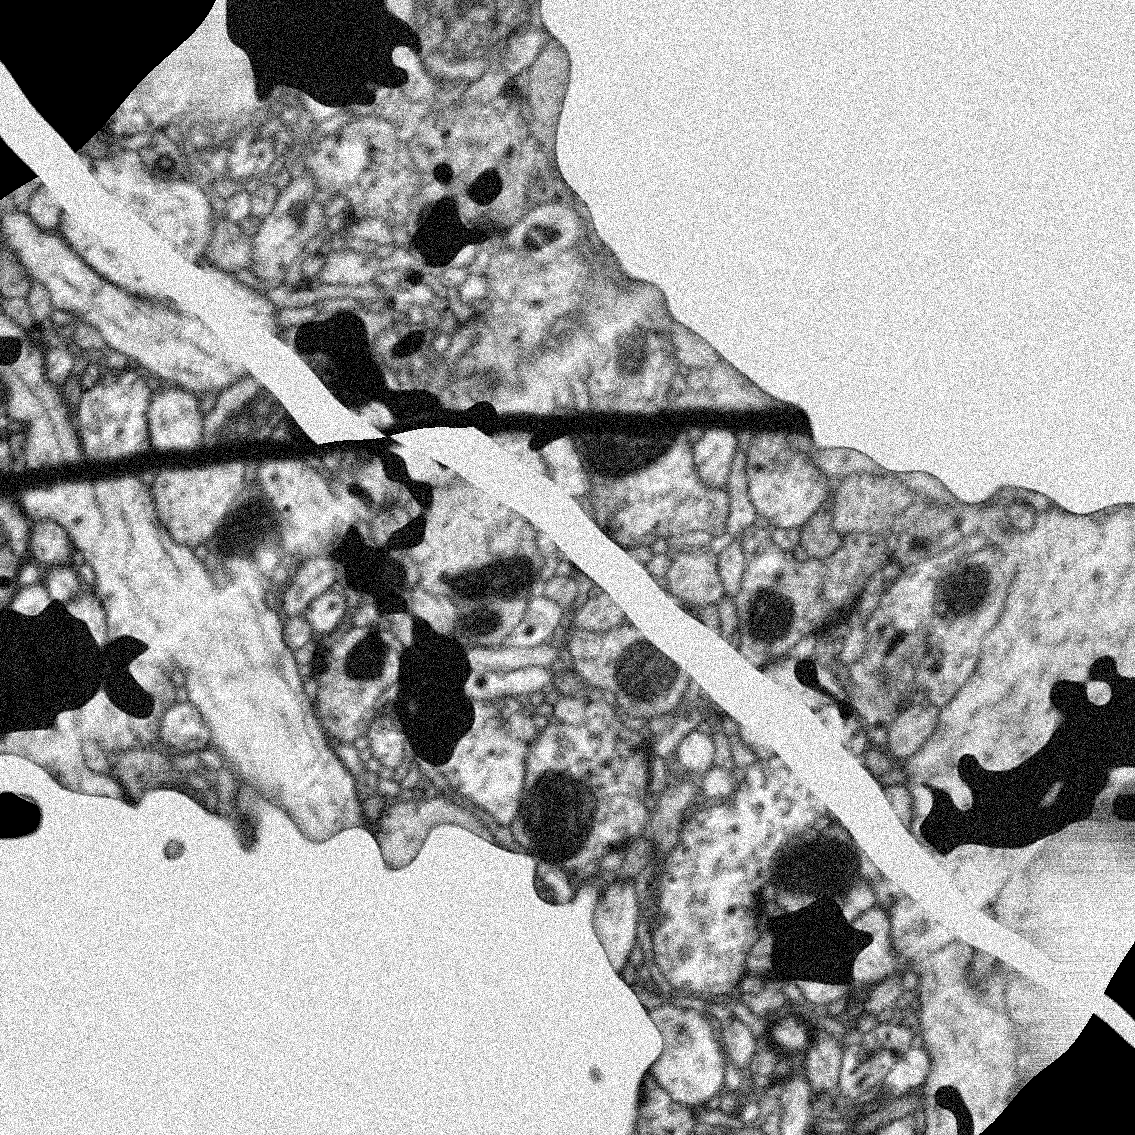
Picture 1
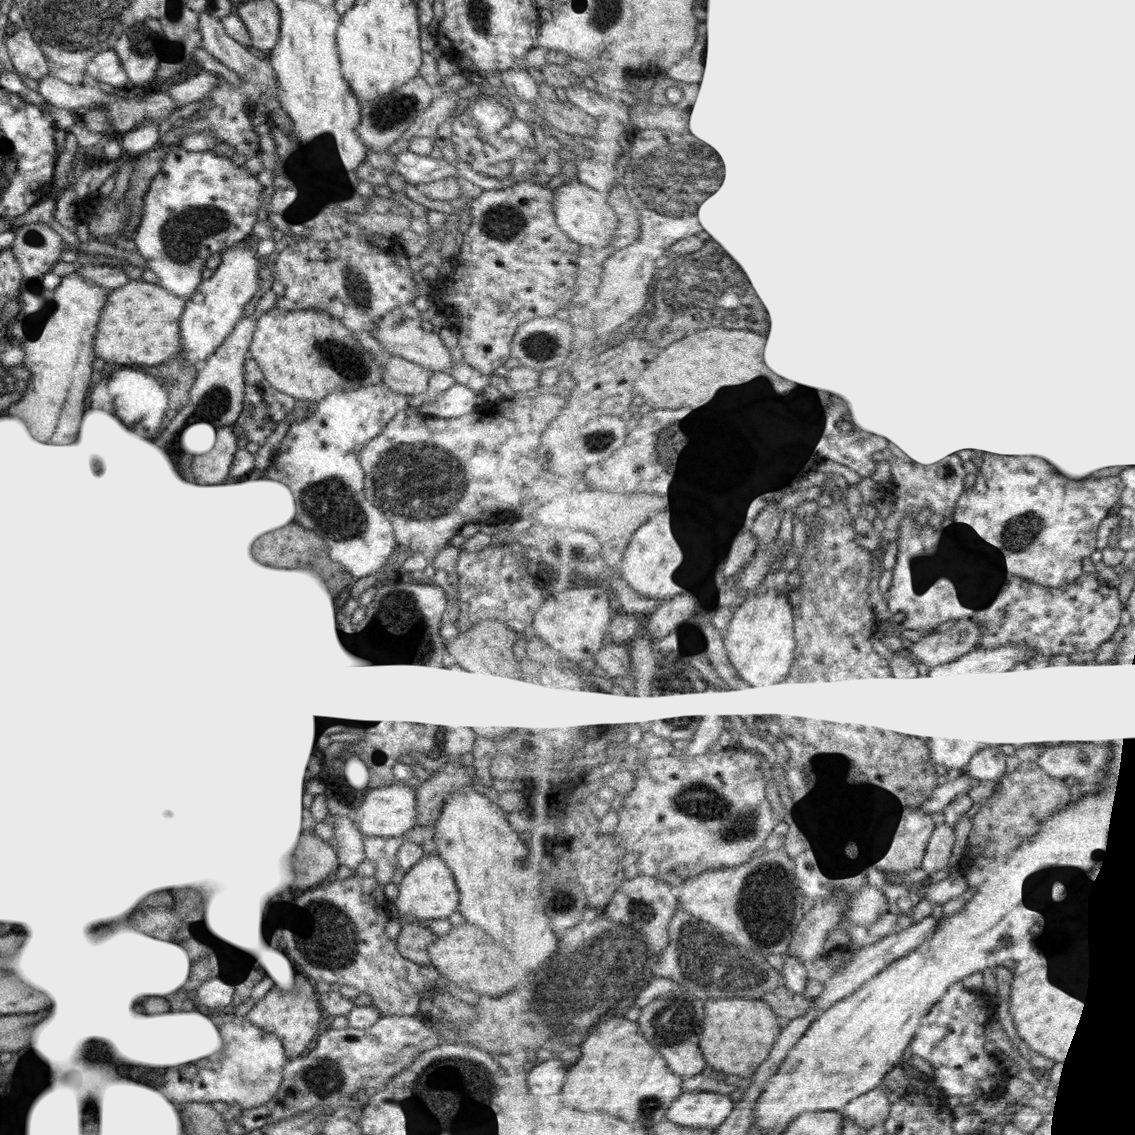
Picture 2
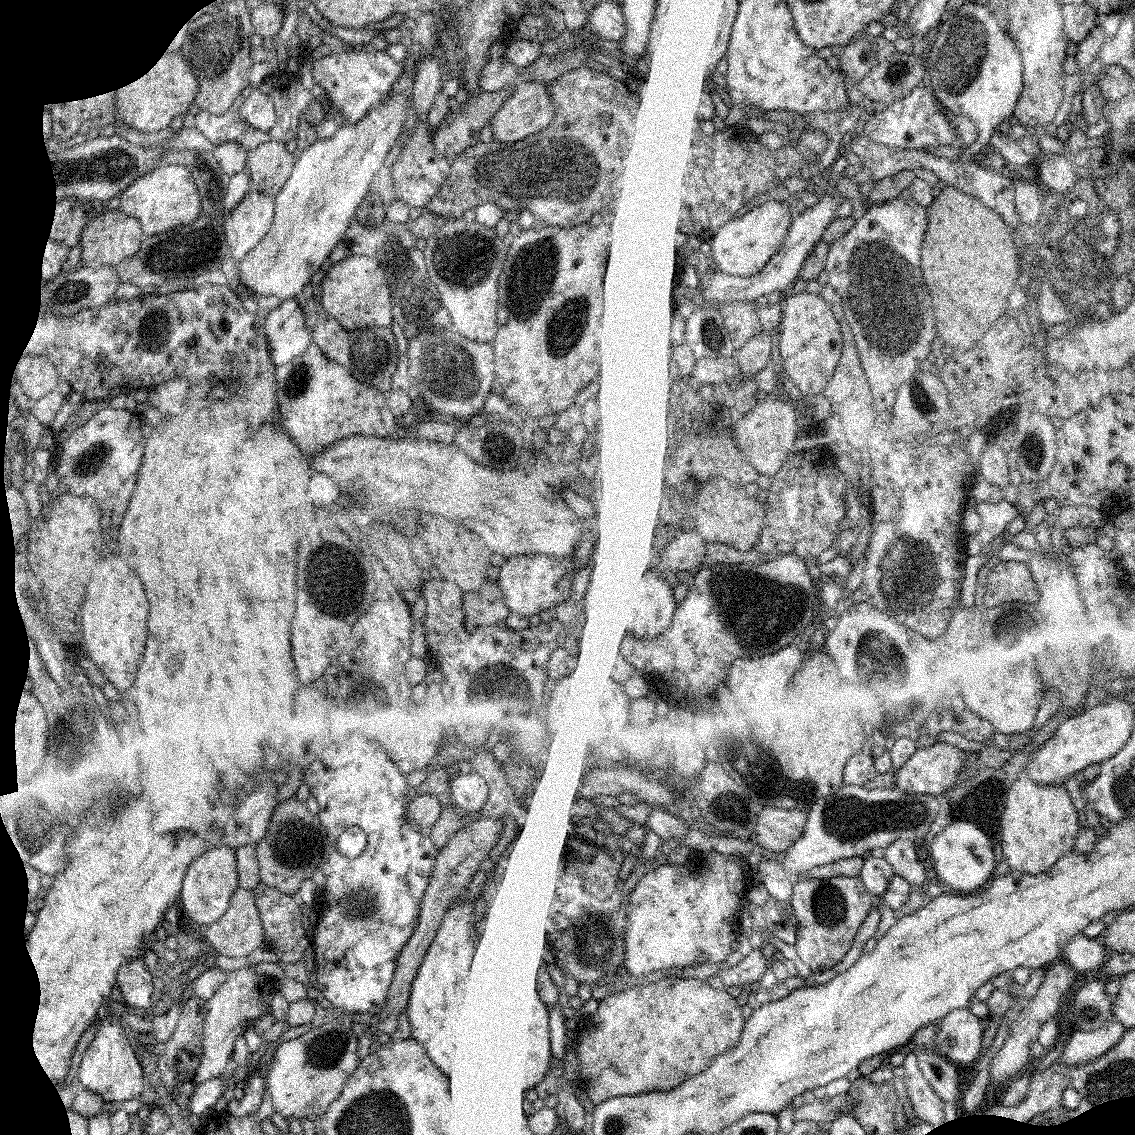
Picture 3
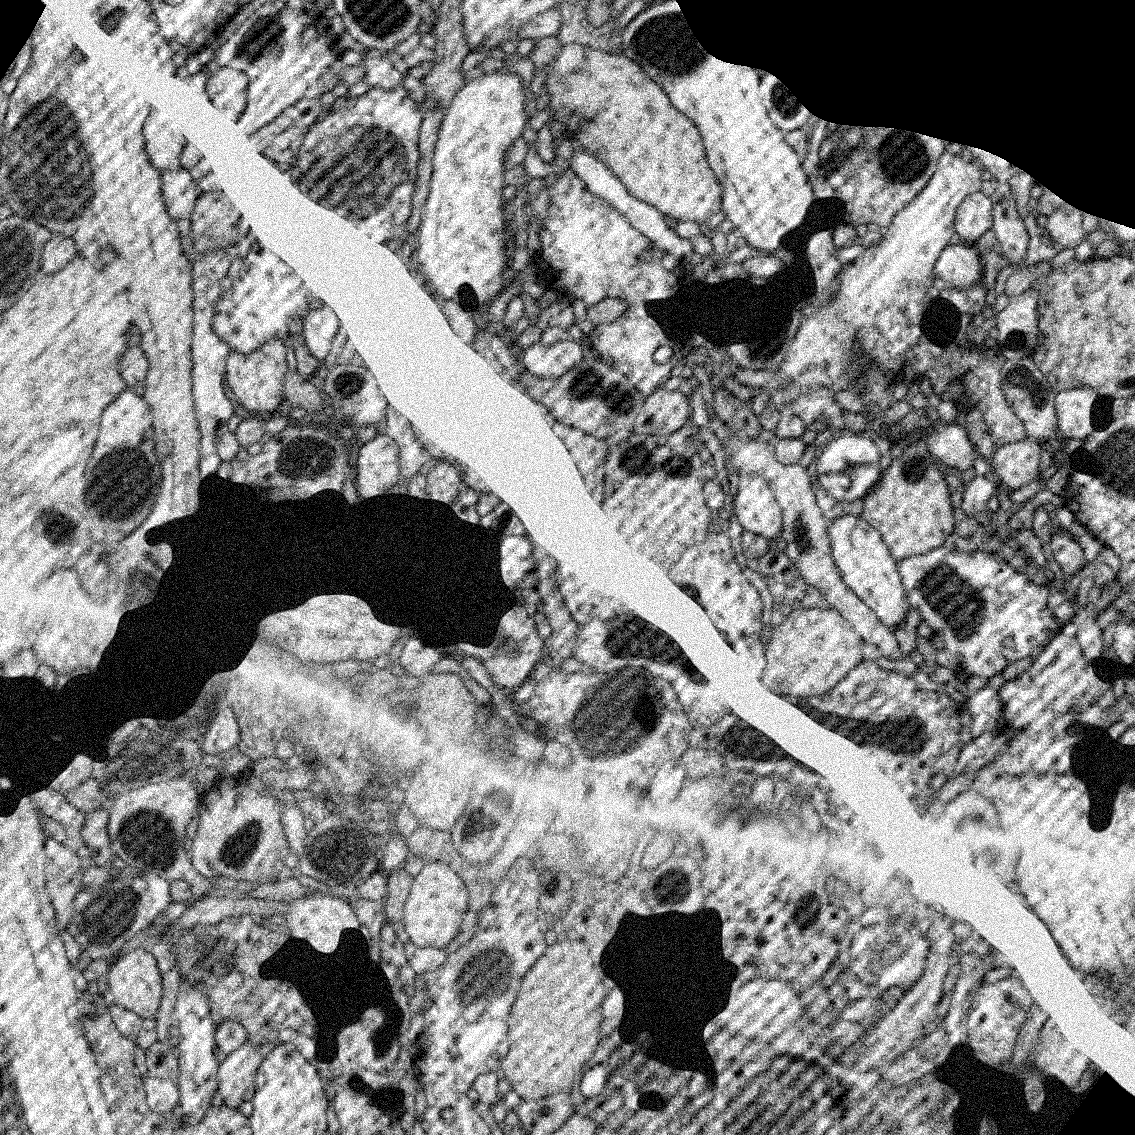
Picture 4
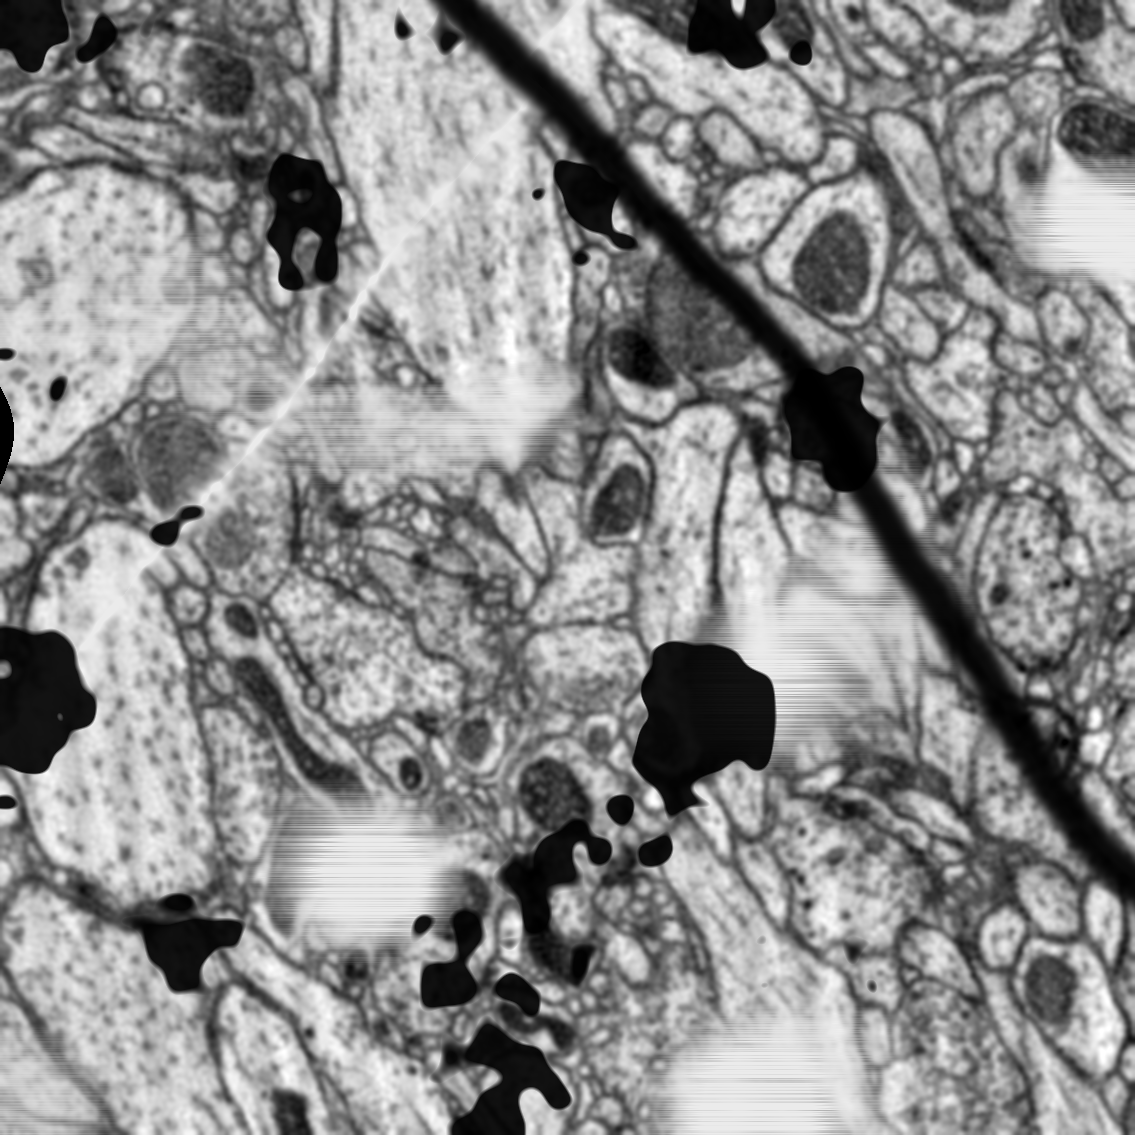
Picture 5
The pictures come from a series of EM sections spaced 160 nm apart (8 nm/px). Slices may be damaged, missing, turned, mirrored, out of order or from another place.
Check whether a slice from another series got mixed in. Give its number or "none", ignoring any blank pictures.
5

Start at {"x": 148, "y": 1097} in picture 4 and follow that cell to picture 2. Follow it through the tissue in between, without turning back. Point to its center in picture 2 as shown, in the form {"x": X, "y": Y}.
{"x": 992, "y": 764}

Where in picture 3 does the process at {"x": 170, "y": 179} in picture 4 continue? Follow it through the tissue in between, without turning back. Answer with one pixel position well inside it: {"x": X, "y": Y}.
{"x": 248, "y": 825}

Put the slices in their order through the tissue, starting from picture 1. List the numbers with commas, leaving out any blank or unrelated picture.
1, 3, 2, 4

